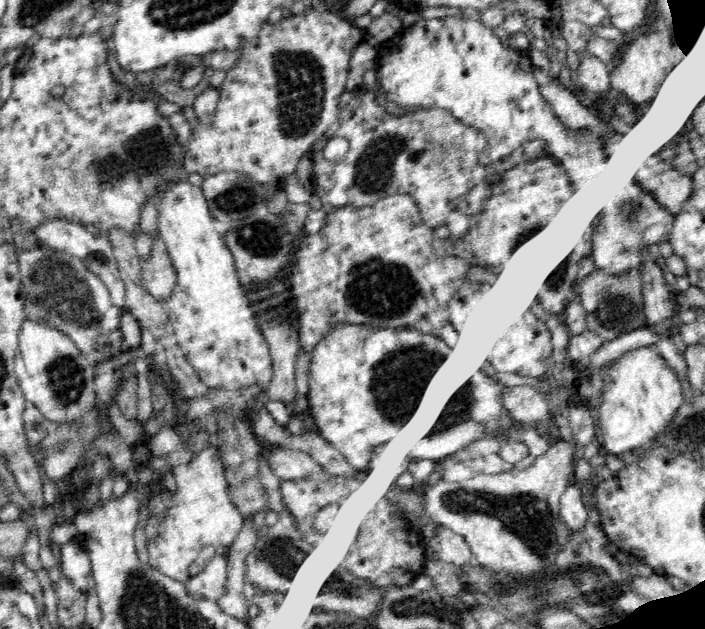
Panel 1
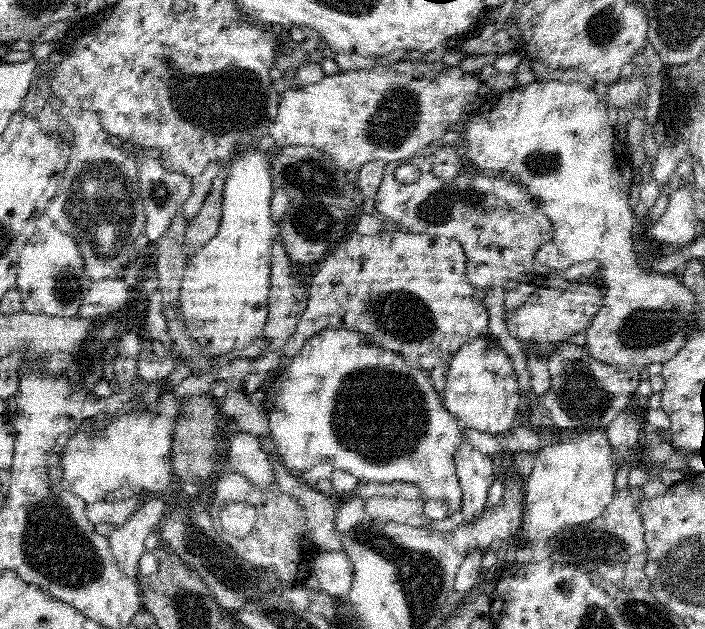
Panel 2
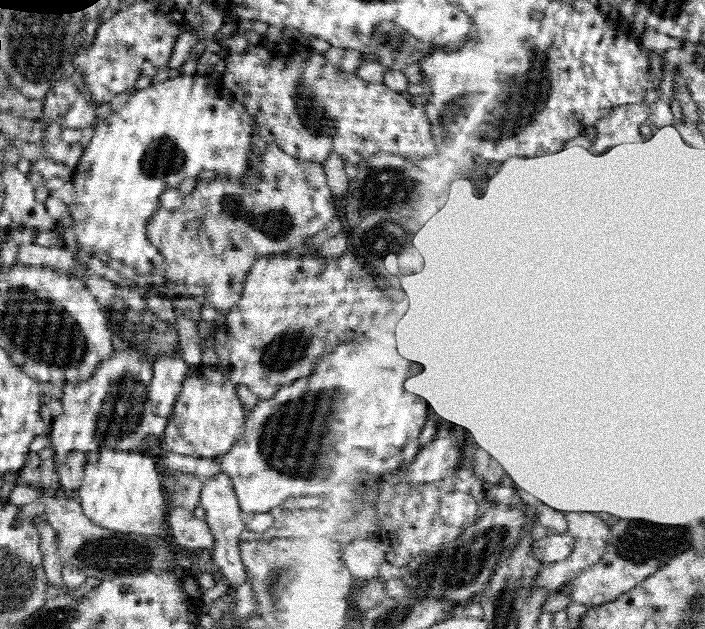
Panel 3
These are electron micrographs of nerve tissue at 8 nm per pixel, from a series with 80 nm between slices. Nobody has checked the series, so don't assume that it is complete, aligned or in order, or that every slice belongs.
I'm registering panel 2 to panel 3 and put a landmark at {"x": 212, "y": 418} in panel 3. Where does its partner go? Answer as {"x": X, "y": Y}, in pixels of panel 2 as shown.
{"x": 481, "y": 390}

